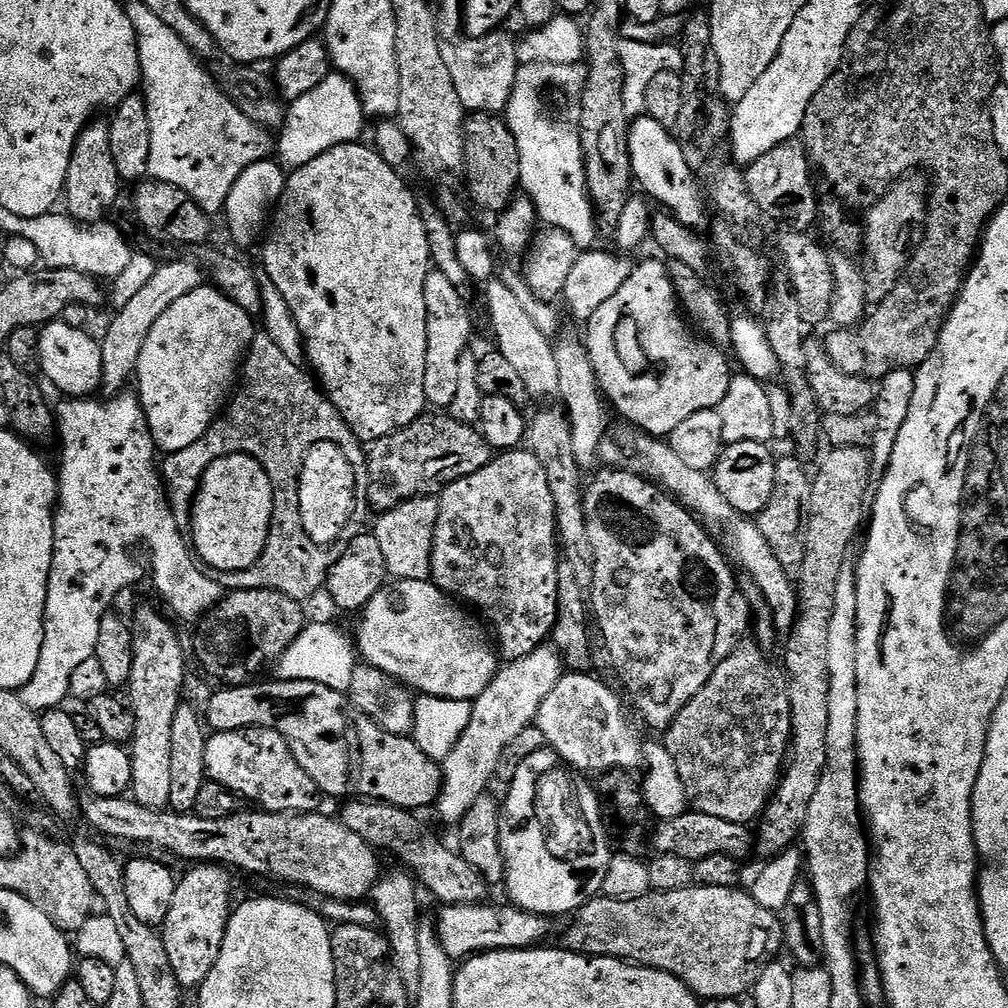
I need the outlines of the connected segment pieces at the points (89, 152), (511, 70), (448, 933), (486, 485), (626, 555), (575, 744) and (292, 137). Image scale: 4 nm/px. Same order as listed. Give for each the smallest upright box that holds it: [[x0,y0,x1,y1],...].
[[62,123,122,226],[441,30,522,114],[435,904,553,962],[430,450,558,662],[582,472,750,729],[534,674,640,774],[274,73,366,172]]

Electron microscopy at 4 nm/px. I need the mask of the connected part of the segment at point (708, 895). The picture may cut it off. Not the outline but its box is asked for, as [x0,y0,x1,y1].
[563,886,768,1002]

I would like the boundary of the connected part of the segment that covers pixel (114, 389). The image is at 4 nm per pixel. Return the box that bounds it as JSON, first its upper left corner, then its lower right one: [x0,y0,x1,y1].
[100,260,206,394]

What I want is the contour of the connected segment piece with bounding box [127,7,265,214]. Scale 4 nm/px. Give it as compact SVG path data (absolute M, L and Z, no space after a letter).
M141 7L140 12L127 13L136 31L138 76L144 79L144 114L148 119L148 176L153 181L176 188L197 207L209 214L223 213L231 187L247 167L263 161L260 136L265 129L251 124L240 111L228 103L227 97L212 85L206 73L195 64L194 53L156 13Z

